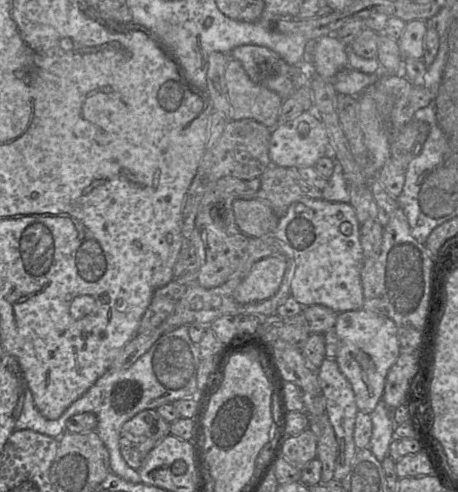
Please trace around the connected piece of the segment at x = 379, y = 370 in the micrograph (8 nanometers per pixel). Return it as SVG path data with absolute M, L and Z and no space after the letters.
M364 309L344 311L338 314L332 336L336 342L334 359L354 391L357 407L370 414L382 400L387 373L401 354L397 327L389 318Z

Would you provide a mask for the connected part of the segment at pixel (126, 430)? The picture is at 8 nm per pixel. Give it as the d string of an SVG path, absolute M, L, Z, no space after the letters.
M142 410L121 429L121 455L130 467L138 470L149 452L169 435L170 423L157 410Z

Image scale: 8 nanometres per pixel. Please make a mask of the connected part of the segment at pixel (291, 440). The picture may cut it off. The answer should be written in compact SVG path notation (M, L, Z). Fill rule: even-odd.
M309 429L297 435L288 436L282 447L280 458L302 469L316 458L317 438Z

